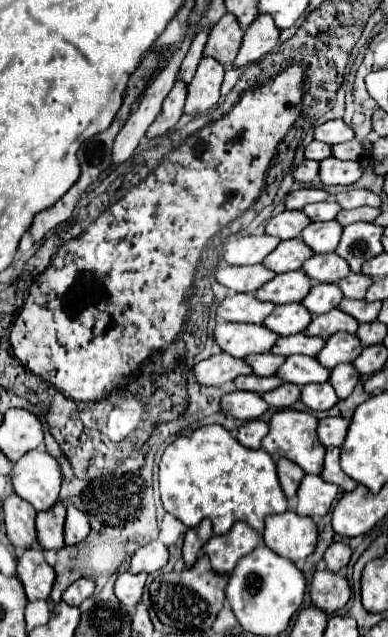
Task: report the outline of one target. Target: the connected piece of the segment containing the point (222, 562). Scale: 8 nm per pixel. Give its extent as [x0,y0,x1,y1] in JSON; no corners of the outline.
[203,522,261,574]

